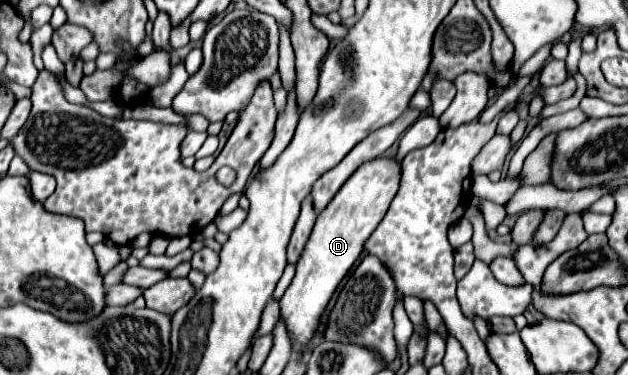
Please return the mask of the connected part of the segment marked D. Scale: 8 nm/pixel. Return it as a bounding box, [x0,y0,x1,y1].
[280,156,402,344]

